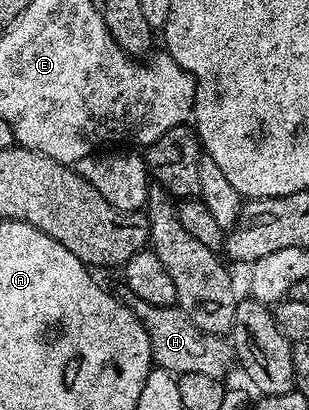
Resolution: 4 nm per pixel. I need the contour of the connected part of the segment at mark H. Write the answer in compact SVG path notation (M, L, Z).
M130 295L128 306L146 325L152 349L152 363L155 368L162 368L179 376L184 373L204 373L208 377L222 379L232 363L232 347L225 338L208 335L192 322L177 306L157 307L140 297Z

